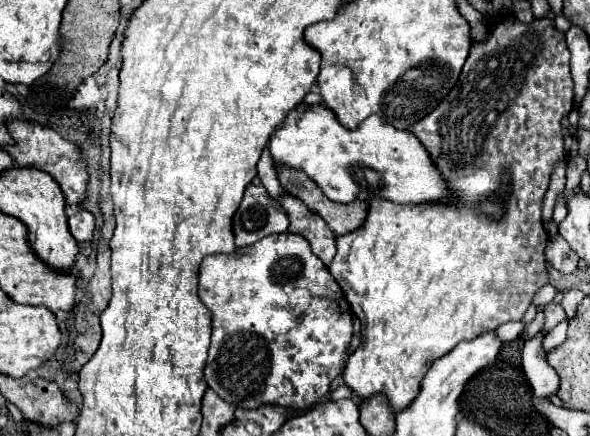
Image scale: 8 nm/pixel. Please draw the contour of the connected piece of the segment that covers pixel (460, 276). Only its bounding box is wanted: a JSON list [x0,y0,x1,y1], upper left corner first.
[330,17,574,413]

